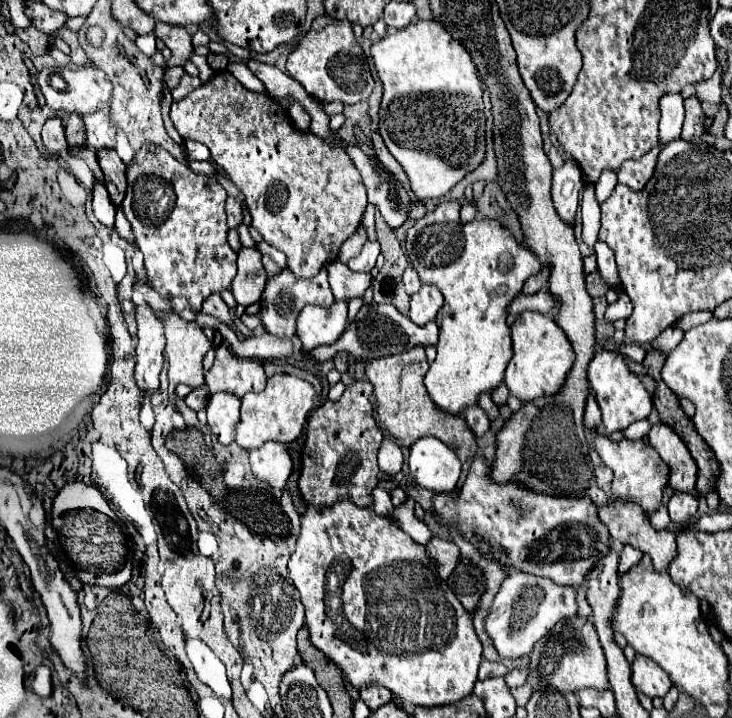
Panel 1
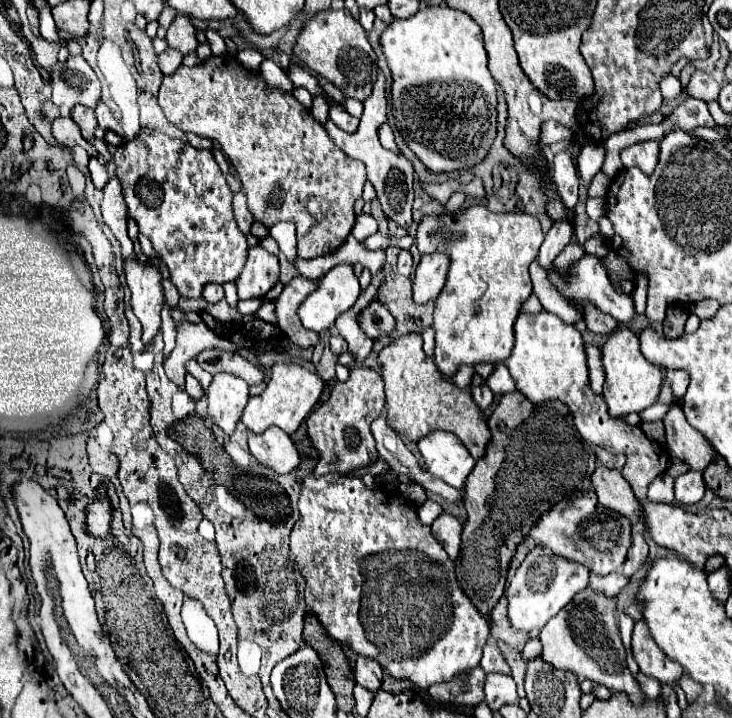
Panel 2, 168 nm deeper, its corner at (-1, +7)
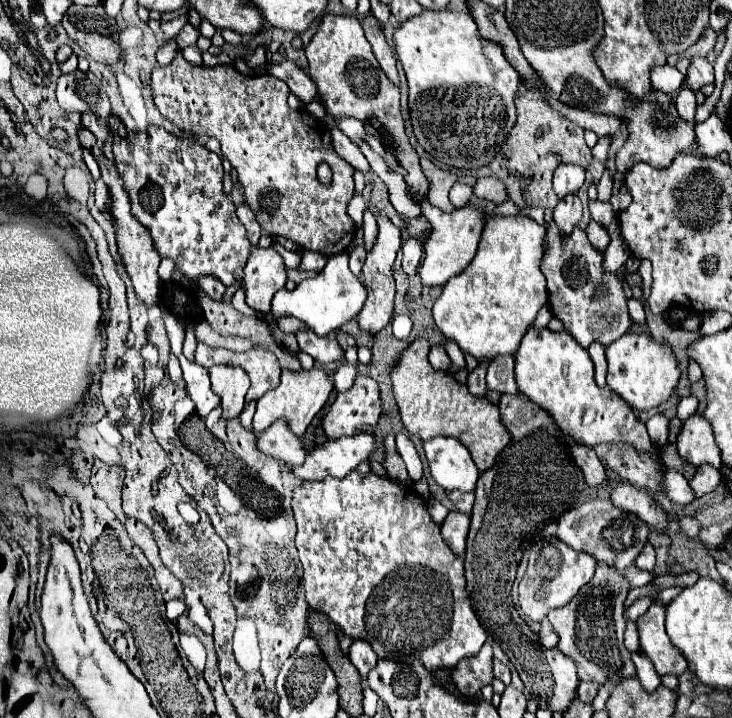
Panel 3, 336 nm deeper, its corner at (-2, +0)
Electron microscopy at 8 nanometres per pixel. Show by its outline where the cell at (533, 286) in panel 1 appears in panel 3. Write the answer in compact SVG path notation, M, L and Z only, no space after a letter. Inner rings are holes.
M567 196L553 210L553 222L561 228L561 236L569 236L569 228L575 228L581 220L583 206L577 196Z

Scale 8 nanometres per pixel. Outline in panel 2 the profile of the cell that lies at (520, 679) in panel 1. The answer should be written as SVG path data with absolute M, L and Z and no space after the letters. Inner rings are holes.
M532 635L532 637L528 639L528 643L524 645L522 657L524 657L524 659L532 659L532 657L540 655L540 651L542 651L542 643L540 643L540 639L538 639L536 635Z

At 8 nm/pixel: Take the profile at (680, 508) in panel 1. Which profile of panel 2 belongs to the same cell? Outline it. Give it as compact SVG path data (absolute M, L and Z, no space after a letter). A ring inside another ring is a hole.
M688 471L680 477L676 477L676 485L674 485L674 493L676 493L676 501L690 505L690 503L698 503L704 497L706 491L706 483L704 483L704 473L702 471Z

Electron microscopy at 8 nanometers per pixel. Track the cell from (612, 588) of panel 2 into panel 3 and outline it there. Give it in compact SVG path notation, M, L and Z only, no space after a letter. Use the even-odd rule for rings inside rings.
M631 566L631 568L627 568L623 572L623 578L629 582L629 588L641 588L641 586L645 586L645 584L649 584L653 580L653 574Z

